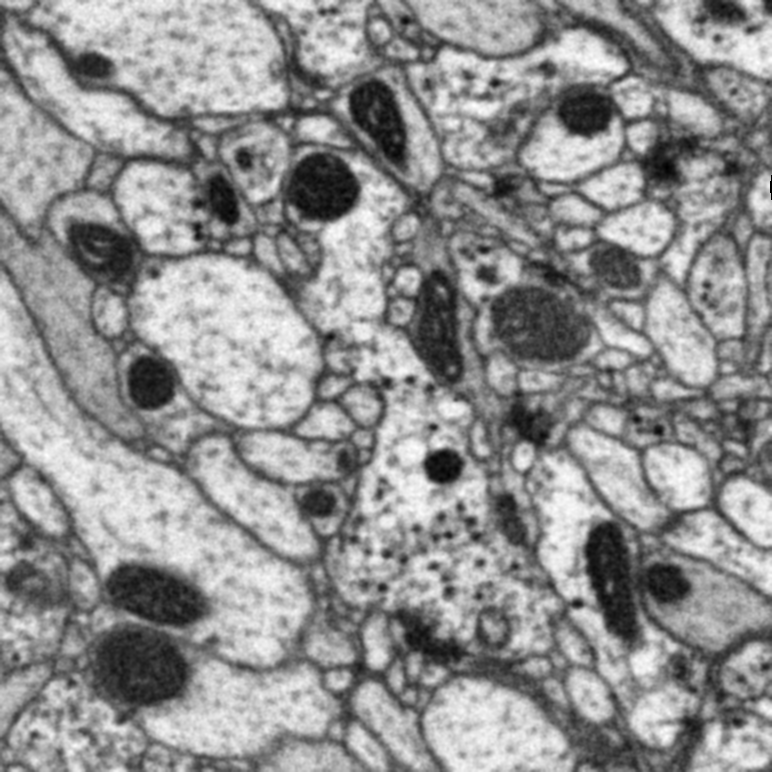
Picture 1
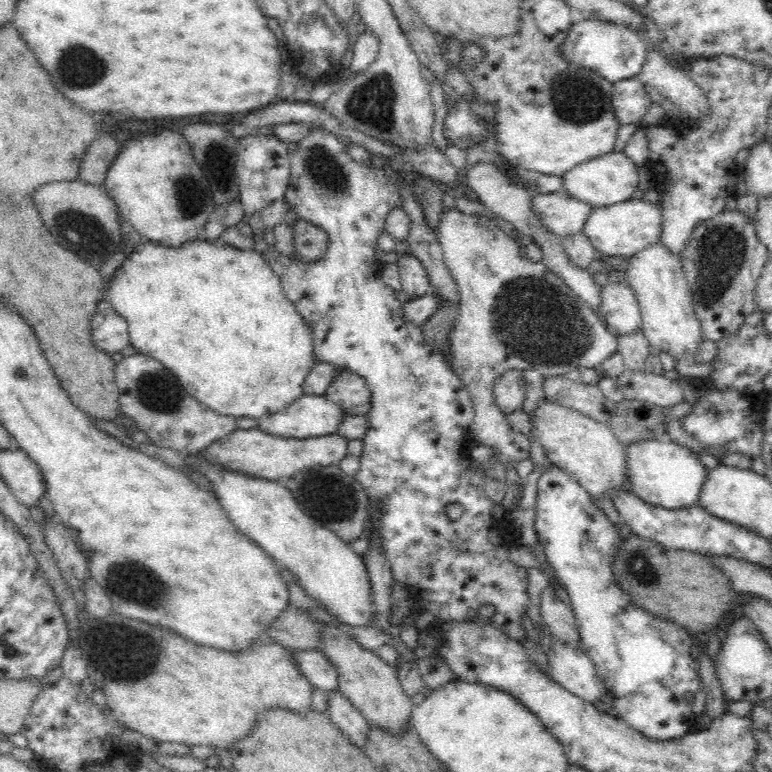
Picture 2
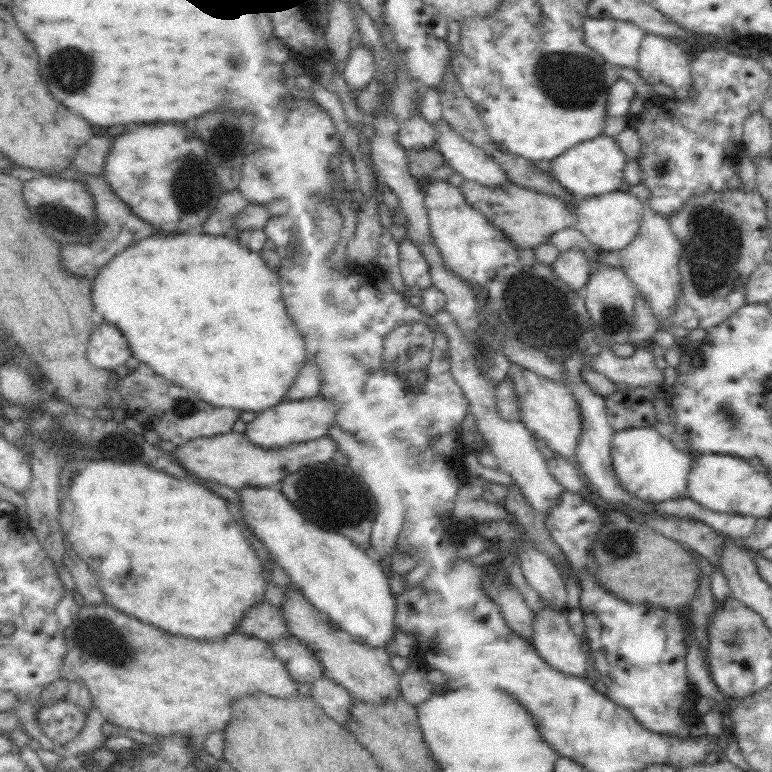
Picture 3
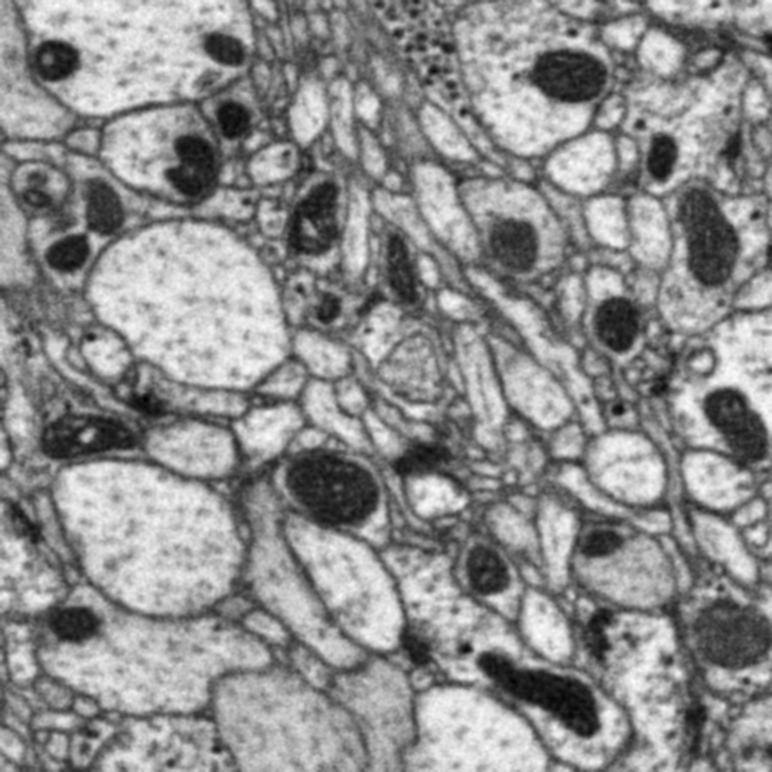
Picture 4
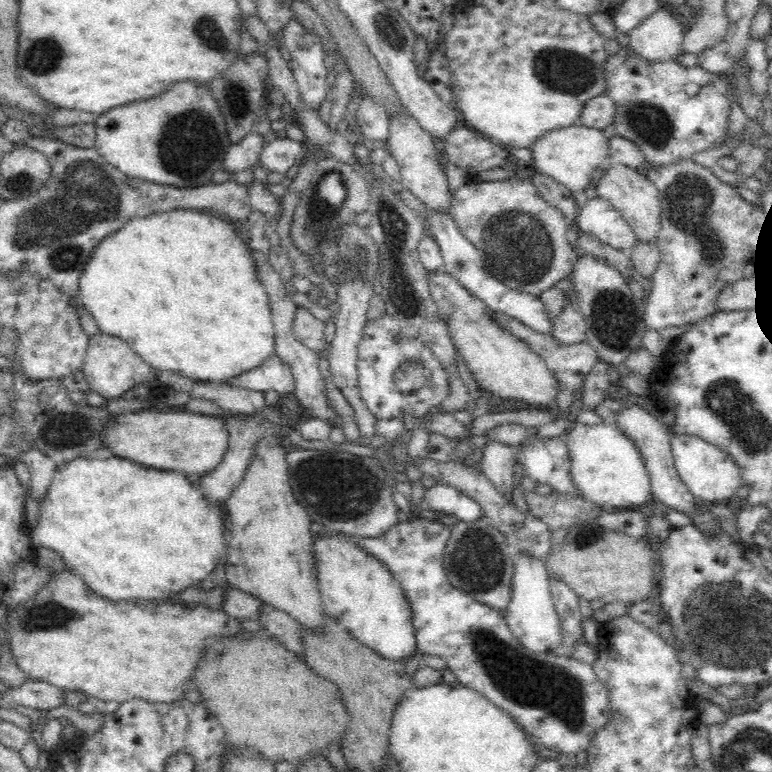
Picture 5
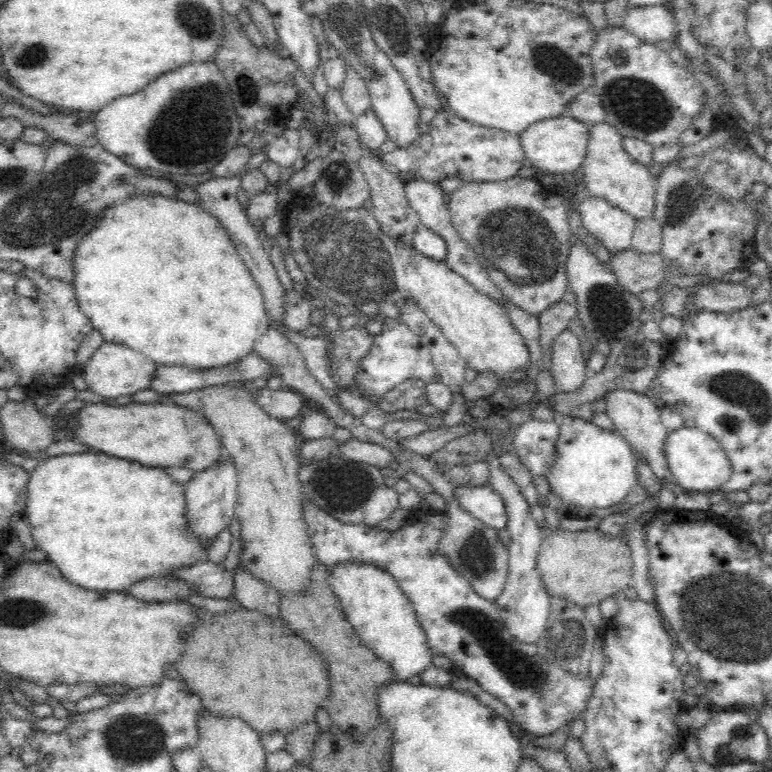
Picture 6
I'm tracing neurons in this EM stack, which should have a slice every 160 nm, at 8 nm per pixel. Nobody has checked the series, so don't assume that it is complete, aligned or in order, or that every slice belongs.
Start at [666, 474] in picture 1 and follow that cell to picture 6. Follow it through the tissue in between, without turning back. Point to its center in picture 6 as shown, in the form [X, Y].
[594, 468]

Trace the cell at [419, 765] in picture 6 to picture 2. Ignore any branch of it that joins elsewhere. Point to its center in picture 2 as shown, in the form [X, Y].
[501, 754]

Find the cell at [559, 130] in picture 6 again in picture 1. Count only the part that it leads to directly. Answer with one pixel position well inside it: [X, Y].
[617, 187]

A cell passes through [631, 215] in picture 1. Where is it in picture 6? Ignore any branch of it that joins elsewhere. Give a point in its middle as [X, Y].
[612, 227]

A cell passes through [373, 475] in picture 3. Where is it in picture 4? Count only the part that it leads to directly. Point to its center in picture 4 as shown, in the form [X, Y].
[318, 401]

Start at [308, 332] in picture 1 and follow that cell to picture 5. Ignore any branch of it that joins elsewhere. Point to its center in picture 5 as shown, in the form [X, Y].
[182, 288]

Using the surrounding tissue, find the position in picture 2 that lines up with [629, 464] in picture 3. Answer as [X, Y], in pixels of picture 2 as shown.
[631, 470]

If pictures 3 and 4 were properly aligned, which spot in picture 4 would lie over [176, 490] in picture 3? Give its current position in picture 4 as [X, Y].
[174, 484]

